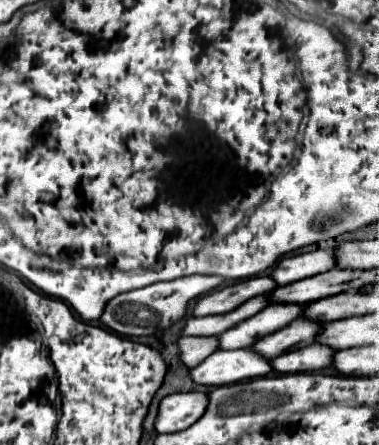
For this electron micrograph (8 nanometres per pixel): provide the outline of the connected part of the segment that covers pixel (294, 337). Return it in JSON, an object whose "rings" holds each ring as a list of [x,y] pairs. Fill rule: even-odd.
{"rings":[[[298,319],[298,321],[288,323],[286,327],[274,331],[274,333],[258,339],[258,343],[254,343],[250,349],[256,351],[258,355],[262,355],[264,359],[274,359],[286,351],[296,349],[296,347],[310,345],[320,327],[322,327],[320,323]]]}

